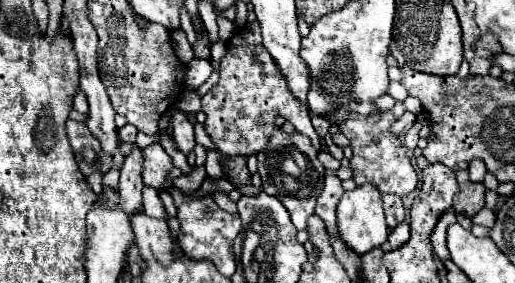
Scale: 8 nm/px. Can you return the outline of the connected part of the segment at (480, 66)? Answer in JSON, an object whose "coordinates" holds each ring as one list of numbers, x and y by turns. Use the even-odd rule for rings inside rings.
{"coordinates":[[475,57,475,59,469,61,469,73,471,73,471,75,487,75,489,67,491,67,489,59,479,59,479,57]]}

